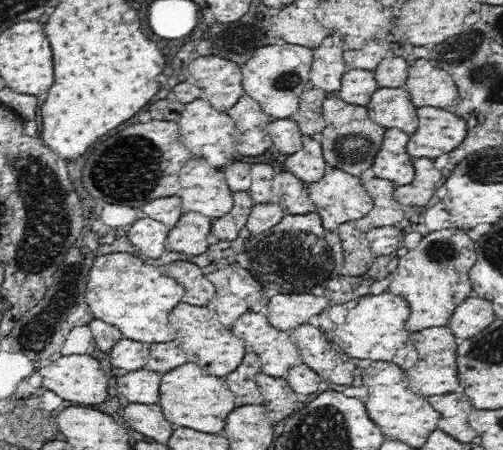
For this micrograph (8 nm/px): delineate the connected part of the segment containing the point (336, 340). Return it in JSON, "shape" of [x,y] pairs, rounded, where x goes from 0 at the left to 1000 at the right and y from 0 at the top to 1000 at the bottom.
{"shape":[[[767,647],[753,656],[724,653],[694,680],[686,716],[664,729],[652,727],[660,762],[684,787],[706,800],[736,796],[742,802],[783,804],[799,822],[819,818],[829,800],[829,778],[817,764],[815,736],[805,727],[817,689],[797,658]]]}

